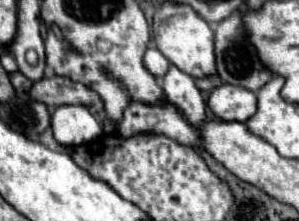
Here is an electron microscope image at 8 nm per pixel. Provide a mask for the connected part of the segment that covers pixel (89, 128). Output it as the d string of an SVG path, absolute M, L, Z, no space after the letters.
M61 105L51 115L53 137L63 147L77 147L81 143L91 143L101 135L99 119L81 105Z

